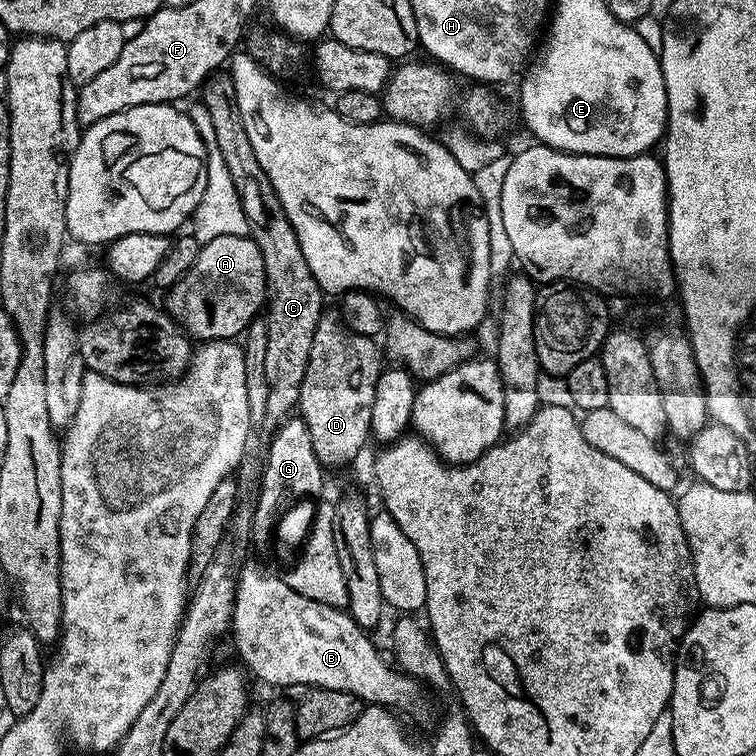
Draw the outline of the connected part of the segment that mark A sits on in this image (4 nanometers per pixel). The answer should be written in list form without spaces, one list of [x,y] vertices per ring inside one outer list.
[[[222,234],[222,238],[214,238],[200,245],[198,258],[194,258],[194,266],[186,270],[182,279],[167,289],[168,304],[166,311],[181,329],[193,341],[230,340],[244,334],[253,319],[261,315],[268,298],[266,286],[266,266],[262,266],[262,250],[252,241],[252,237],[238,234]]]

